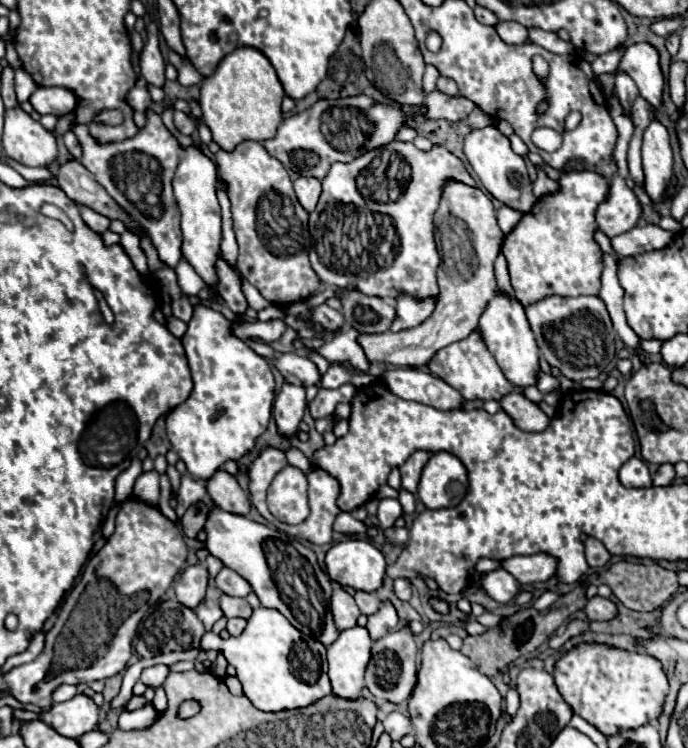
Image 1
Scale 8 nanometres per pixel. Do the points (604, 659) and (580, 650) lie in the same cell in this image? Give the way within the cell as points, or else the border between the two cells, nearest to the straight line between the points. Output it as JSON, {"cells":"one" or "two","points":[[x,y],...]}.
{"cells":"one","points":[[591,655]]}

